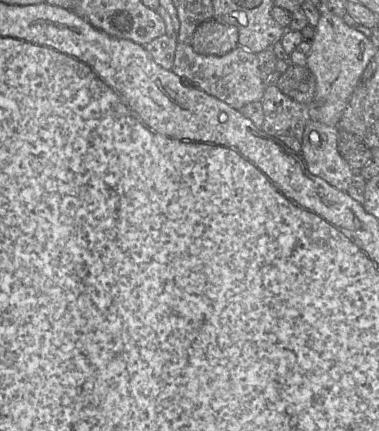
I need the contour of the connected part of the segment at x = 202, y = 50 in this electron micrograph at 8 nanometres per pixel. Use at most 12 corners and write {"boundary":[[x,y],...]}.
{"boundary":[[216,19],[195,30],[191,46],[223,56],[239,46],[238,29]]}

